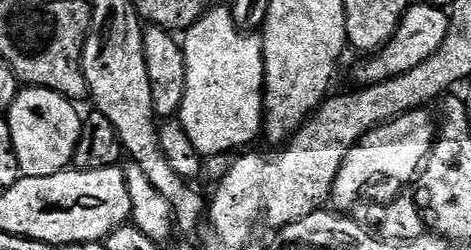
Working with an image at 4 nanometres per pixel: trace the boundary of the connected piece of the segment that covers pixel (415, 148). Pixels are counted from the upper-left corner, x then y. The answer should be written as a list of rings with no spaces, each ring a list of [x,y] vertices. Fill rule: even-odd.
[[[417,108],[407,111],[406,114],[401,114],[398,118],[393,118],[391,122],[384,122],[375,130],[369,130],[359,142],[344,156],[344,162],[340,164],[340,172],[334,181],[334,187],[330,193],[333,205],[339,211],[346,212],[350,205],[357,200],[362,194],[362,189],[369,184],[373,178],[410,178],[417,179],[424,163],[427,154],[430,152],[430,147],[434,145],[436,137],[436,118],[429,114],[429,109]]]

